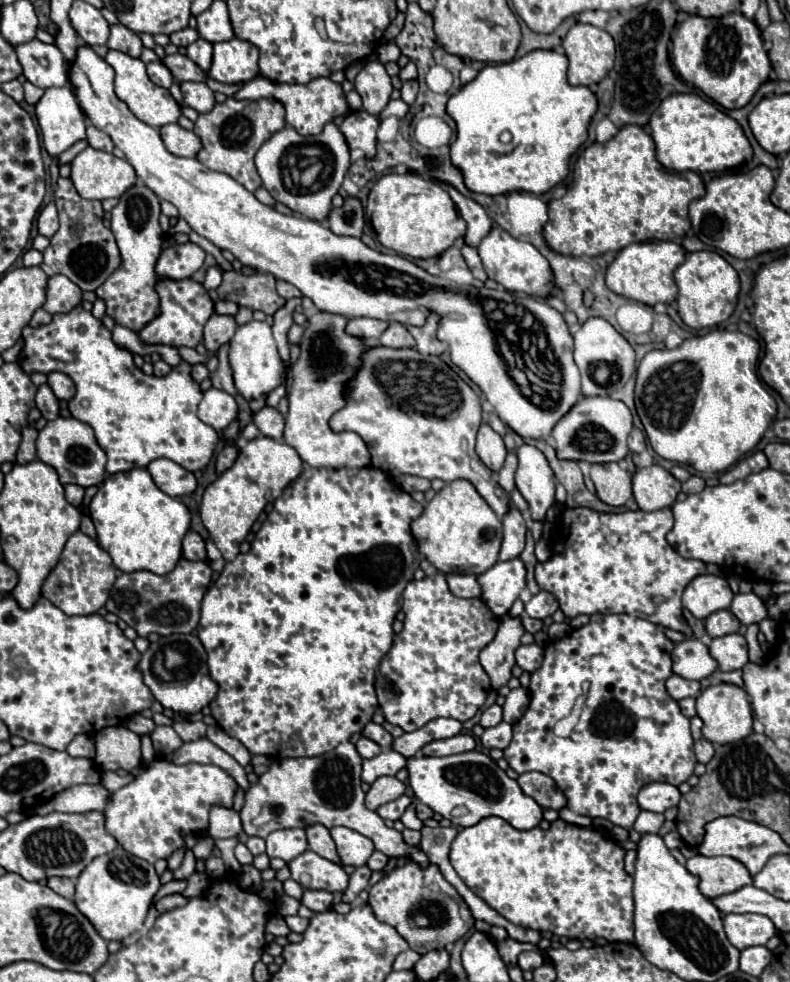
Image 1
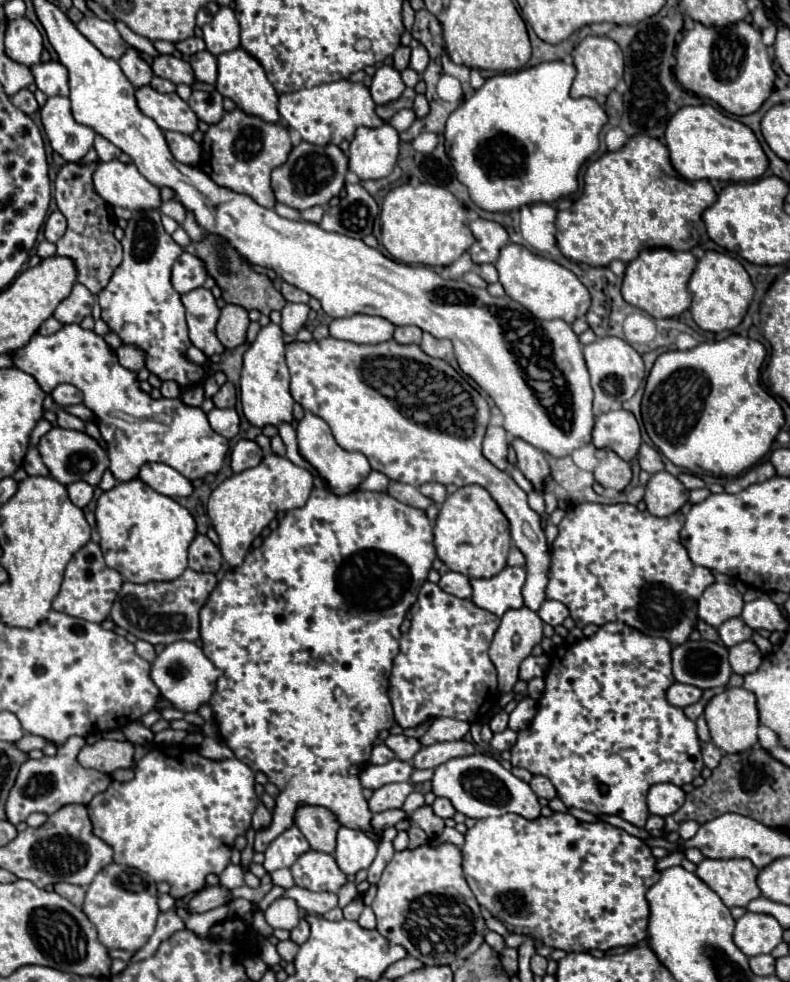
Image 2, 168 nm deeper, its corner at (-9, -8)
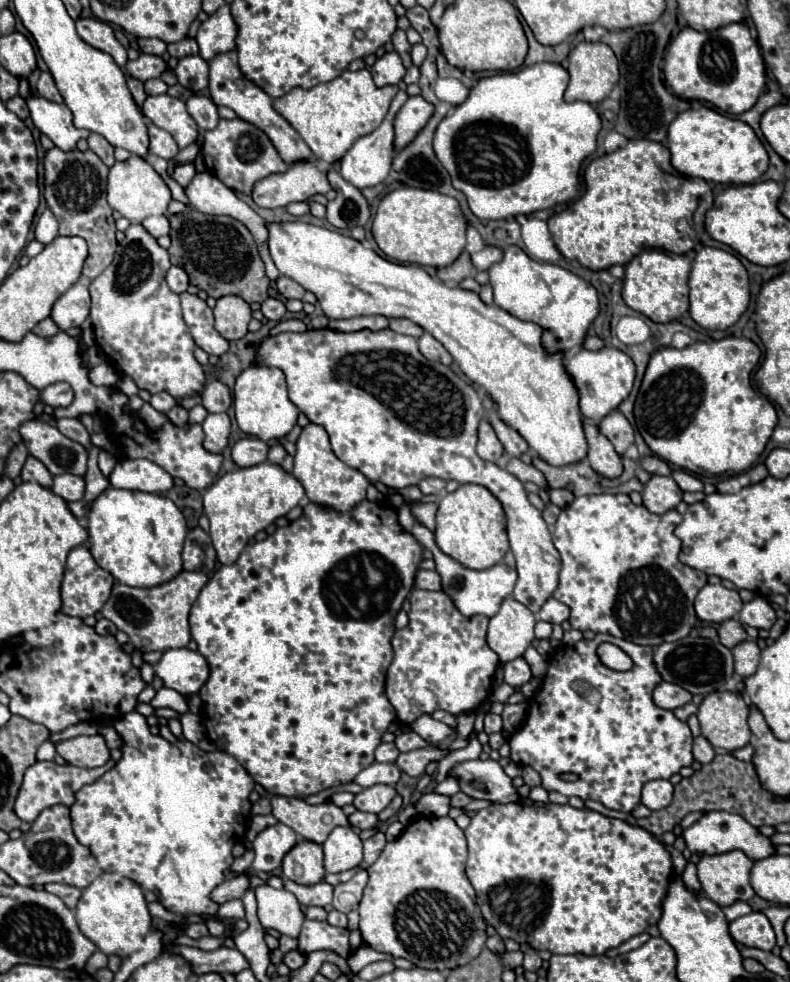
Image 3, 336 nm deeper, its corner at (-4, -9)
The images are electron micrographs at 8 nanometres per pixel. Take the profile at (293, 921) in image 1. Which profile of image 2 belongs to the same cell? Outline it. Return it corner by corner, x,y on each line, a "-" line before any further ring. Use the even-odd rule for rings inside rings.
301,917
299,925
295,929
291,929
291,941
301,945
301,943
305,943
305,939
309,939
309,923
305,917

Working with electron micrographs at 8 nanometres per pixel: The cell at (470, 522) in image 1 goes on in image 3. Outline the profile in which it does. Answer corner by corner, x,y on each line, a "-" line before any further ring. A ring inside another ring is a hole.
462,484
458,490
446,494
440,500
434,536
438,548
444,554
474,570
486,570
502,562
504,554
508,552
504,508
500,500
480,484

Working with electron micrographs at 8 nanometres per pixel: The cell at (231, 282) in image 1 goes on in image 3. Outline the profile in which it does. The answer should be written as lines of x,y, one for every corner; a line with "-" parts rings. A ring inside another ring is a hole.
186,210
174,214
170,220
170,260
174,266
186,270
190,284
208,292
212,298
236,294
248,304
264,302
268,298
268,276
264,274
264,262
258,254
256,242
250,230
230,216
210,216
198,210

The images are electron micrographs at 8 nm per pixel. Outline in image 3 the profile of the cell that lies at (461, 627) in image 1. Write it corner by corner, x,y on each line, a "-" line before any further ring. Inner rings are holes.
414,588
408,598
412,604
412,610
408,614
410,624
402,630
396,630
392,638
394,660
386,674
386,694
390,704
398,712
398,720
402,724
412,724
418,716
430,714
434,710
446,710
450,714
472,712
488,696
488,688
492,688
492,676
500,662
496,652
492,652
492,648
488,648
486,642
488,618
462,616
444,592
428,592

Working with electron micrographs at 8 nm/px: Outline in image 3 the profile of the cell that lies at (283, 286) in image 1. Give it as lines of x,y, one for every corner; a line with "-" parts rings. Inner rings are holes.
280,276
278,278
278,292
284,296
284,298
302,298
304,296
304,288
298,284
298,282
294,282
292,278
286,278
286,276

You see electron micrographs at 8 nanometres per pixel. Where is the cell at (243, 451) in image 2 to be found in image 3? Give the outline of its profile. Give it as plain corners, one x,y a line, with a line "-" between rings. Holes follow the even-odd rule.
244,438
238,440
232,448
232,458
236,462
236,466
244,468
244,466
256,466
266,462
266,454
268,454
268,442
260,440
260,438

